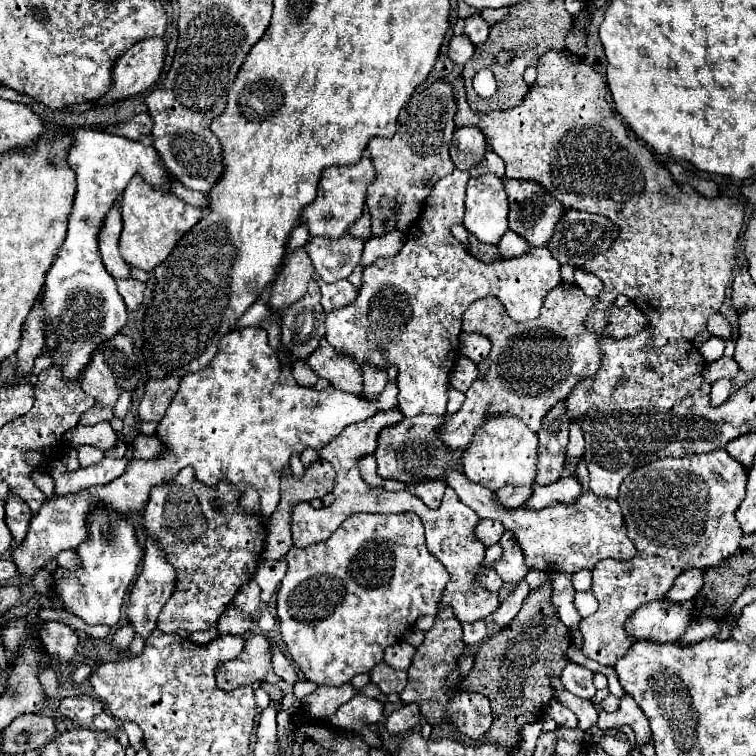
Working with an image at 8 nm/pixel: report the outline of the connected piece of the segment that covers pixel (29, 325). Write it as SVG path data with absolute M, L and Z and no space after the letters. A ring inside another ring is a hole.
M39 303L29 311L25 323L23 323L23 337L21 347L17 349L17 377L27 377L33 369L33 359L41 353L45 341L45 327L39 323Z

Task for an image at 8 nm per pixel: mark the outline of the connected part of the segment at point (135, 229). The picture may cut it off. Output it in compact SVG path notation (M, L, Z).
M139 175L131 179L127 189L123 191L121 199L121 217L123 217L123 231L119 239L119 251L121 257L137 269L153 271L159 263L163 263L175 249L175 243L195 225L203 219L203 213L199 207L191 207L183 201L179 201L173 193L163 195L161 191L155 191Z

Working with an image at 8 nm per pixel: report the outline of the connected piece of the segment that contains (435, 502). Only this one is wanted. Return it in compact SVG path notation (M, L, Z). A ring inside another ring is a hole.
M435 479L435 481L427 481L427 483L419 483L413 491L429 509L437 509L441 499L443 499L443 493L445 493L445 483Z

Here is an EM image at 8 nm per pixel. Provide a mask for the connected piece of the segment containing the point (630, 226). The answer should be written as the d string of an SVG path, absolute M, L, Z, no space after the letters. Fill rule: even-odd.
M549 51L543 55L537 63L537 81L529 87L521 105L513 109L477 113L465 101L465 87L453 87L453 91L457 101L455 127L479 127L493 145L493 151L505 161L507 179L535 181L565 209L605 215L619 229L617 241L583 265L583 271L603 281L599 303L583 323L587 331L601 333L609 325L609 311L615 307L617 295L629 297L645 315L651 329L651 347L661 347L675 339L693 341L699 333L707 331L707 319L721 309L723 291L735 267L735 249L745 217L741 201L729 197L709 199L699 195L691 185L671 183L669 171L653 159L639 139L629 135L621 115L613 111L605 79L573 53Z

